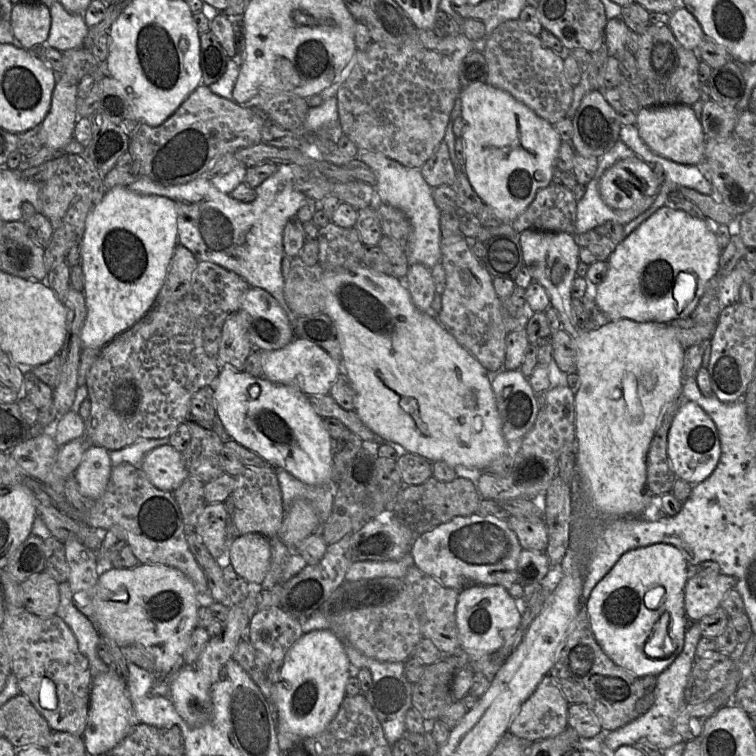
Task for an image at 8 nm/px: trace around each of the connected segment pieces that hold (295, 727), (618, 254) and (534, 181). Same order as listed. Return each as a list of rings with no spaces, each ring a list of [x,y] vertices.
[[[314,630],[304,633],[285,654],[279,668],[279,678],[273,691],[275,719],[286,725],[293,734],[312,737],[322,732],[335,717],[346,695],[346,684],[350,677],[356,676],[341,641],[330,630]]]
[[[664,205],[655,211],[647,220],[641,223],[634,231],[631,232],[631,234],[626,236],[611,254],[610,258],[608,259],[608,270],[606,276],[597,286],[596,305],[607,315],[609,321],[630,319],[636,322],[671,323],[678,318],[689,318],[691,313],[697,307],[702,295],[704,294],[707,284],[718,271],[721,253],[722,250],[718,246],[716,236],[710,229],[710,225],[707,223],[706,219],[694,218],[682,210]]]
[[[477,82],[461,89],[461,115],[464,119],[464,173],[473,190],[502,223],[512,223],[533,201],[540,188],[549,185],[562,140],[553,125],[509,92],[487,82]]]

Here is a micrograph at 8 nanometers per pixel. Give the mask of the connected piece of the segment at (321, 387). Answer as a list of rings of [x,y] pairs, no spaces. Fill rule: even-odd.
[[[294,338],[288,345],[278,350],[262,350],[263,376],[268,380],[291,385],[307,395],[330,394],[330,389],[343,370],[324,349],[303,338]]]

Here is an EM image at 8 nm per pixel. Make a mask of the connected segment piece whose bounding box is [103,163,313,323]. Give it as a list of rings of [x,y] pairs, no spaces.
[[[280,163],[273,175],[254,188],[256,198],[245,203],[220,192],[206,176],[185,184],[163,186],[145,176],[135,176],[113,167],[103,178],[106,191],[124,186],[139,195],[158,195],[173,200],[177,206],[177,242],[190,250],[198,261],[216,263],[241,276],[251,287],[270,293],[291,323],[299,316],[289,308],[284,297],[283,233],[288,219],[296,215],[306,200],[313,200],[294,188],[296,181],[291,165]]]

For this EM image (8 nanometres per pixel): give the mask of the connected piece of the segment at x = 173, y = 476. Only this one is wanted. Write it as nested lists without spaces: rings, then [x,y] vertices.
[[[170,444],[148,452],[141,469],[157,489],[171,493],[189,476],[181,452]]]

